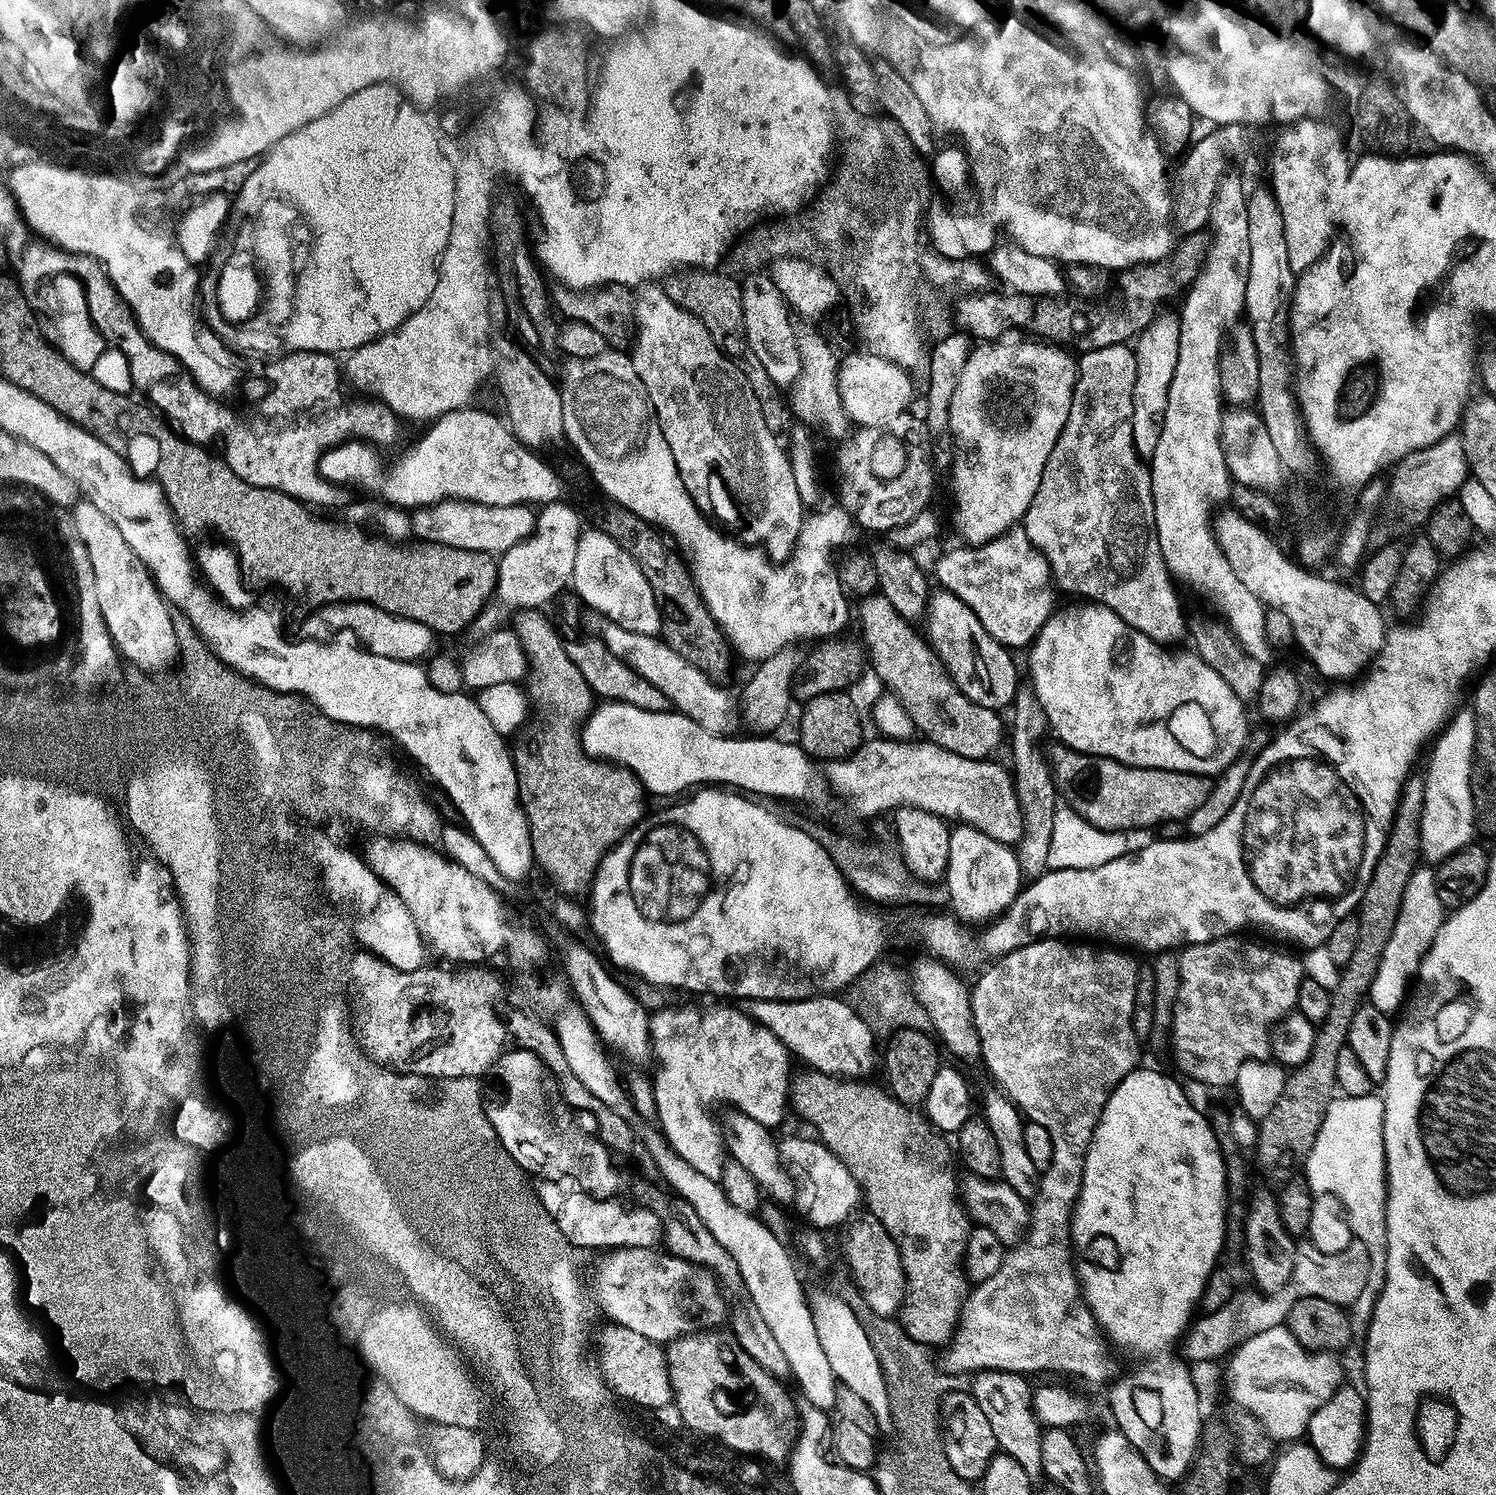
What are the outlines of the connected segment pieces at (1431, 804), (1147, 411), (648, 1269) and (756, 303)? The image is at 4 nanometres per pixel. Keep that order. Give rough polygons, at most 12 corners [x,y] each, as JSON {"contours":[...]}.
{"contours":[[[1457,711],[1431,749],[1420,851],[1473,843],[1476,718]],[[1169,310],[1134,346],[1132,437],[1151,461],[1177,369],[1180,319]],[[614,1248],[590,1276],[599,1311],[657,1342],[725,1323],[712,1272]],[[771,275],[743,281],[750,350],[776,387],[800,373],[797,329]]]}

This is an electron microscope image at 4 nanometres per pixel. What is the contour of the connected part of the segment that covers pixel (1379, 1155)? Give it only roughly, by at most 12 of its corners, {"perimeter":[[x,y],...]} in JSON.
{"perimeter":[[1341,1095],[1302,1175],[1340,1200],[1373,1269],[1388,1253],[1384,1102]]}

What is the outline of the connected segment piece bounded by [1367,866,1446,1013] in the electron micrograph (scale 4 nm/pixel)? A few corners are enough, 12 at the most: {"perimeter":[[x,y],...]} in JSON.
{"perimeter":[[1416,868],[1367,999],[1405,1003],[1440,925],[1433,869]]}

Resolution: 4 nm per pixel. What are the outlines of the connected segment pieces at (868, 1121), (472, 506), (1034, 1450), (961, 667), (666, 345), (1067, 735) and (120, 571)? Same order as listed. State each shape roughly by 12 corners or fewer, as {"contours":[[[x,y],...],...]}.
{"contours":[[[803,1070],[790,1108],[900,1247],[898,1319],[947,1345],[970,1219],[945,1137],[856,1078]],[[444,500],[419,541],[500,556],[535,532],[529,505]],[[978,1371],[972,1397],[999,1451],[1033,1478],[1042,1425],[1027,1375]],[[933,591],[922,632],[970,702],[1007,709],[1013,653],[952,592]],[[660,286],[630,355],[697,508],[768,559],[806,517],[785,445]],[[1072,602],[1031,645],[1061,745],[1215,778],[1245,701],[1195,651]],[[96,506],[71,509],[102,616],[129,665],[177,663],[173,613]]]}

